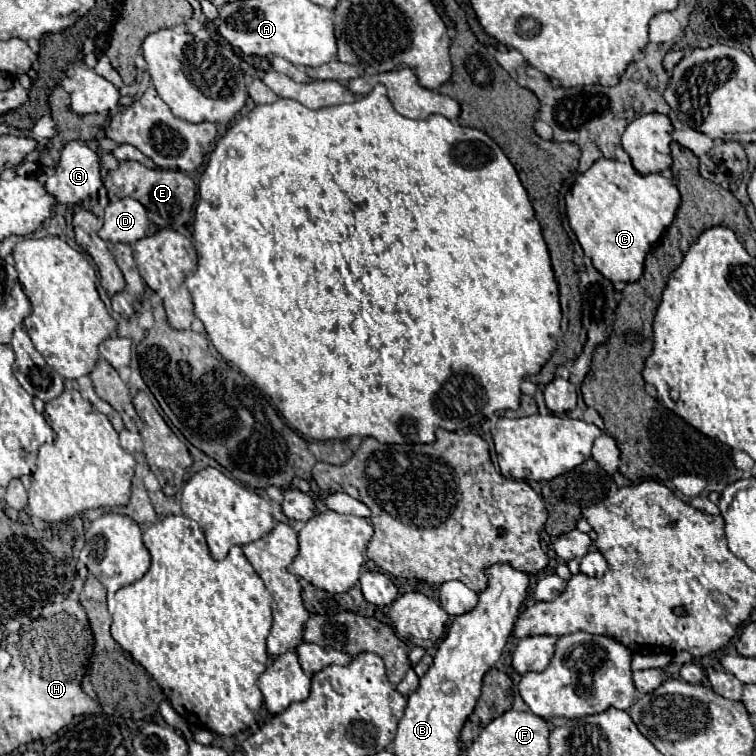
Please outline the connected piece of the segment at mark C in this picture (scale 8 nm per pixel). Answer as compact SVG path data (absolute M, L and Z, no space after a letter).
M597 160L587 172L577 176L571 192L565 196L569 200L569 226L575 232L585 256L593 260L593 266L611 282L633 282L643 274L643 262L649 248L661 238L675 218L681 204L677 186L661 174L639 174L633 164L623 164L619 160Z

